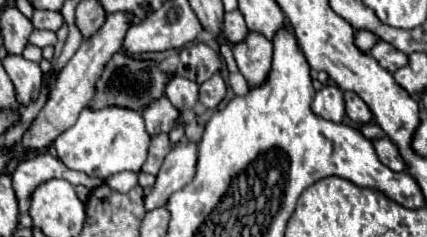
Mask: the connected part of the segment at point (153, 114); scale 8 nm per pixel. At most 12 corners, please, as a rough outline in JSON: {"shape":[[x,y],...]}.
{"shape":[[165,95],[143,109],[149,135],[167,133],[179,111]]}

